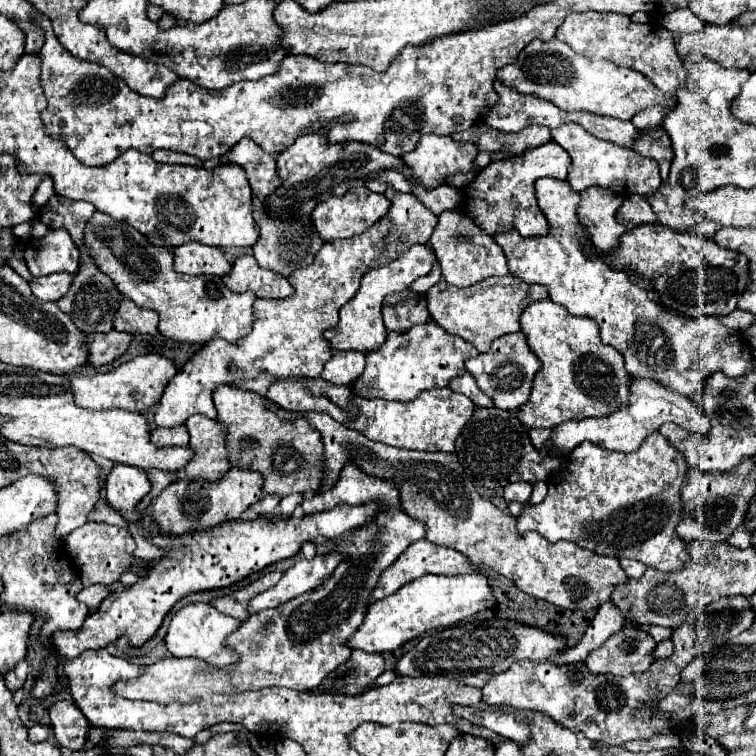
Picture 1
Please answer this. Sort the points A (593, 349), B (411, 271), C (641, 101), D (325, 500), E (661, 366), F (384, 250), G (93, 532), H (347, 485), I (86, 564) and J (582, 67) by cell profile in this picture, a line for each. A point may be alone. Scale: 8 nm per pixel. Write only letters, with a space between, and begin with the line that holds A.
A
B
C J
D H
E
F
G I

